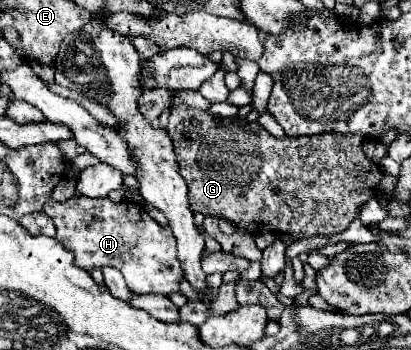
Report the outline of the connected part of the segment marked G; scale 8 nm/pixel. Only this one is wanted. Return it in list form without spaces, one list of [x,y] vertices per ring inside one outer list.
[[[174,105],[170,109],[170,123],[168,123],[168,133],[174,141],[174,151],[178,155],[178,165],[180,165],[180,175],[186,179],[188,189],[190,189],[190,207],[192,211],[200,211],[204,215],[212,215],[212,217],[222,217],[228,219],[230,223],[234,223],[238,229],[246,229],[250,233],[286,233],[290,237],[296,239],[308,239],[308,237],[330,237],[336,233],[342,233],[358,215],[358,209],[362,209],[366,205],[368,199],[380,195],[380,179],[384,177],[382,167],[374,161],[368,161],[364,151],[362,151],[362,141],[364,135],[360,133],[322,133],[322,135],[312,135],[312,137],[284,137],[284,139],[276,139],[272,137],[260,123],[250,123],[246,117],[216,117],[208,111],[200,111],[200,109],[192,109],[188,105]]]

